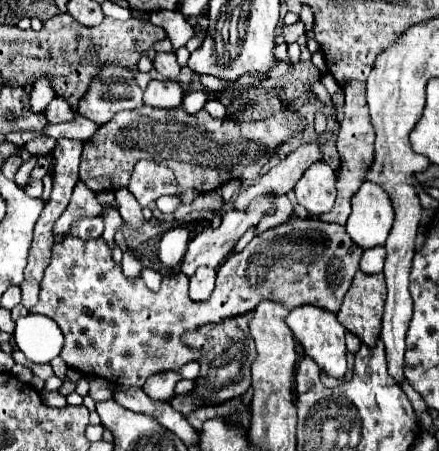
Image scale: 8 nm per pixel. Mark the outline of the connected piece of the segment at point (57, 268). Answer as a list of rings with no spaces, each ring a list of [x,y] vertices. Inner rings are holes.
[[[291,216],[283,224],[257,234],[241,252],[228,256],[217,270],[216,286],[211,298],[205,302],[191,302],[187,294],[189,276],[185,276],[183,272],[165,274],[161,280],[159,292],[153,292],[145,286],[141,276],[127,278],[123,274],[121,264],[113,260],[111,250],[101,236],[89,238],[89,240],[65,236],[61,242],[55,242],[51,246],[51,260],[41,280],[39,304],[33,308],[33,312],[47,314],[63,330],[65,346],[63,346],[61,358],[69,368],[85,376],[105,378],[111,384],[141,388],[145,380],[153,374],[177,370],[185,362],[199,360],[199,352],[183,346],[179,340],[185,330],[195,330],[203,324],[219,322],[223,318],[239,316],[249,310],[255,310],[255,306],[263,298],[279,300],[289,308],[295,308],[301,304],[315,304],[331,312],[337,312],[343,302],[345,292],[351,286],[355,272],[359,270],[361,256],[363,256],[363,250],[359,250],[359,246],[351,242],[351,236],[347,234],[343,224],[323,222],[311,216],[307,218]]]

